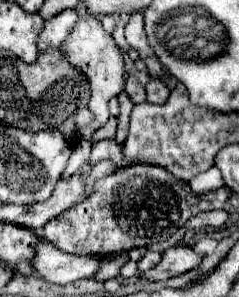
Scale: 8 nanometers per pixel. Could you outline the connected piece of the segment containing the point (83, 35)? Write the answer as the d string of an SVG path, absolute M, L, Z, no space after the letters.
M84 16L74 26L70 36L62 42L60 50L64 52L66 60L88 78L88 84L90 84L88 110L94 114L94 120L80 130L82 138L88 138L94 130L98 130L100 126L104 126L108 122L108 100L112 96L118 96L124 90L124 60L122 60L122 52L116 46L114 38L102 28L100 20L96 20L92 16Z

